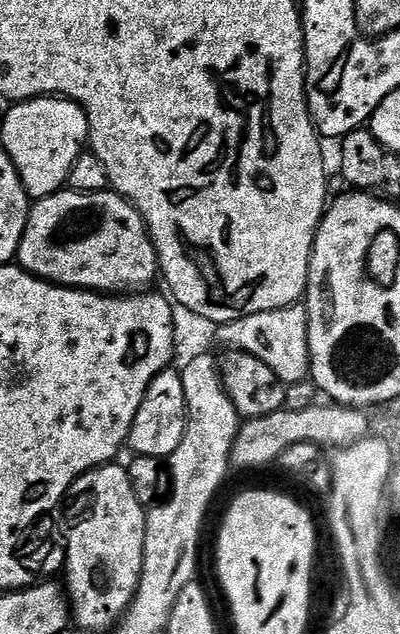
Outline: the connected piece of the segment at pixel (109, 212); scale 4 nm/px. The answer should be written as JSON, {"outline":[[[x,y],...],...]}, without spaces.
{"outline":[[[61,189],[55,195],[47,195],[45,199],[39,200],[28,212],[18,263],[37,279],[97,293],[136,293],[147,288],[144,286],[158,275],[156,250],[152,248],[152,239],[148,236],[144,218],[123,195],[111,189],[89,195]]]}

